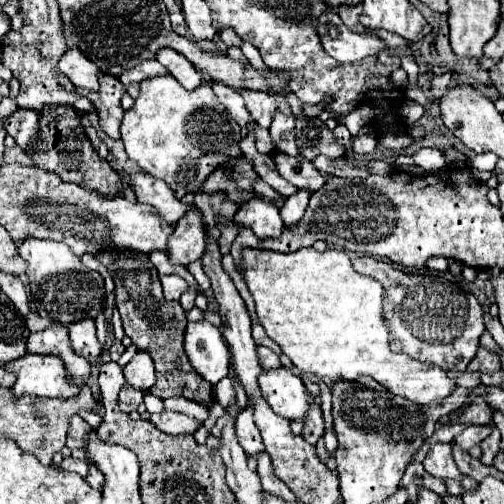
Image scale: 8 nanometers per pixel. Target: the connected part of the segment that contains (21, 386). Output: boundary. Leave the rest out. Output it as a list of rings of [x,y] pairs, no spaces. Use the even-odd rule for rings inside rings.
[[[27,354],[13,364],[5,364],[7,372],[17,376],[13,386],[15,398],[19,396],[39,396],[39,398],[73,398],[79,392],[79,386],[67,380],[65,366],[57,356]]]

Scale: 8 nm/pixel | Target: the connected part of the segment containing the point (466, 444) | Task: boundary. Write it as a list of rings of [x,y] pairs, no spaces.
[[[469,426],[459,436],[455,436],[453,444],[459,446],[461,450],[469,450],[469,448],[477,446],[489,432],[491,432],[489,426]]]

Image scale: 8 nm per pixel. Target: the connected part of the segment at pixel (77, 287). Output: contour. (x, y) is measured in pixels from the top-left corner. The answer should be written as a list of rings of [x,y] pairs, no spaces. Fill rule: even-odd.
[[[29,238],[19,246],[19,254],[29,264],[29,302],[33,312],[37,312],[39,316],[47,316],[55,322],[61,322],[63,326],[69,326],[83,318],[95,320],[105,310],[105,288],[97,280],[93,280],[81,258],[77,258],[65,244]]]

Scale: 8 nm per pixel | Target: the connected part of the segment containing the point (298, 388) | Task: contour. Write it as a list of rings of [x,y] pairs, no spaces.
[[[289,368],[265,370],[259,388],[269,406],[273,408],[273,412],[285,416],[287,420],[297,420],[297,422],[305,420],[313,396],[305,388],[303,380]]]

